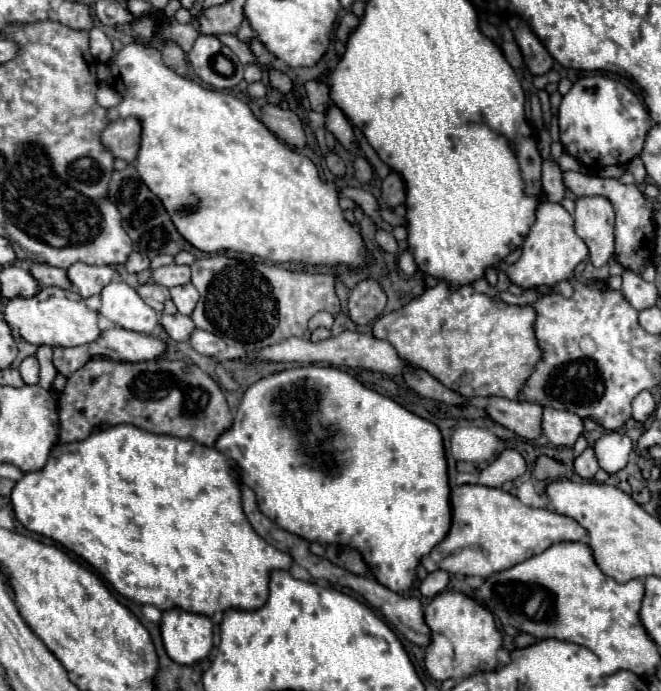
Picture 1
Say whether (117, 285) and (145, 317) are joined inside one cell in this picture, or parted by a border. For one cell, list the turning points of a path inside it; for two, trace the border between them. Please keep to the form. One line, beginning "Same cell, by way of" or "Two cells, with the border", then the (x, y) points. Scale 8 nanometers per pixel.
Same cell, by way of (134, 300)

